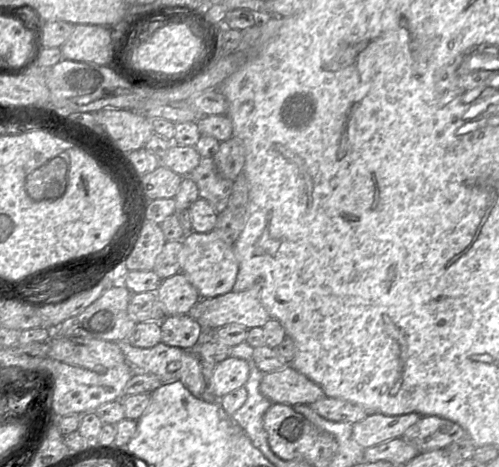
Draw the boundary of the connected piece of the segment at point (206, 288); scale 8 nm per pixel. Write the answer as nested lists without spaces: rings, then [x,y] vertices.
[[[216,230],[207,233],[189,232],[183,238],[182,270],[201,298],[212,298],[232,291],[238,274],[234,245],[229,245]]]

